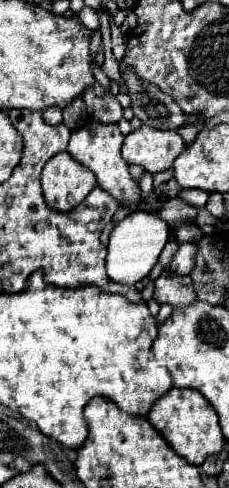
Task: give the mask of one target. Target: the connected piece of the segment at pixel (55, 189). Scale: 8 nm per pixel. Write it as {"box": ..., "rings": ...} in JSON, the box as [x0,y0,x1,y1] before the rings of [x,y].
{"box":[41,153,95,211],"rings":[[[69,153],[47,161],[41,173],[43,199],[53,211],[71,211],[95,189],[95,175]]]}

